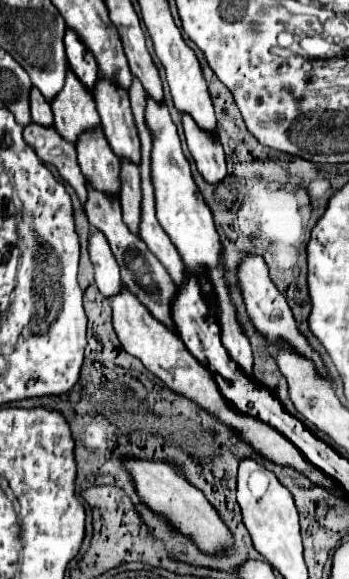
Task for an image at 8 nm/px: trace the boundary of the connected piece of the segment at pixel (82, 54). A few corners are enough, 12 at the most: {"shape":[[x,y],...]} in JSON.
{"shape":[[66,29],[68,65],[88,89],[96,83],[96,59],[82,39]]}

